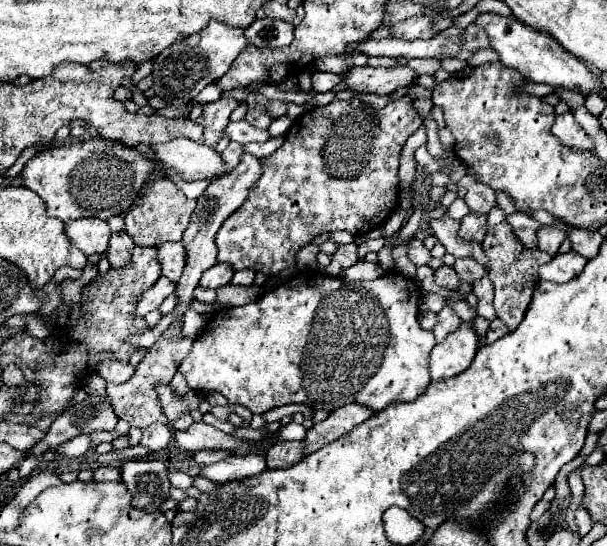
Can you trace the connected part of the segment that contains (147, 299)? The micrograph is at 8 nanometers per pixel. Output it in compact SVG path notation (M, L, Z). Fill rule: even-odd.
M159 277L157 283L155 283L153 287L149 287L149 289L139 297L141 301L137 301L135 313L141 315L141 317L145 317L149 311L157 309L157 307L163 303L163 299L165 299L169 293L173 293L173 291L175 291L175 285L173 285L171 281L167 281L165 277Z

